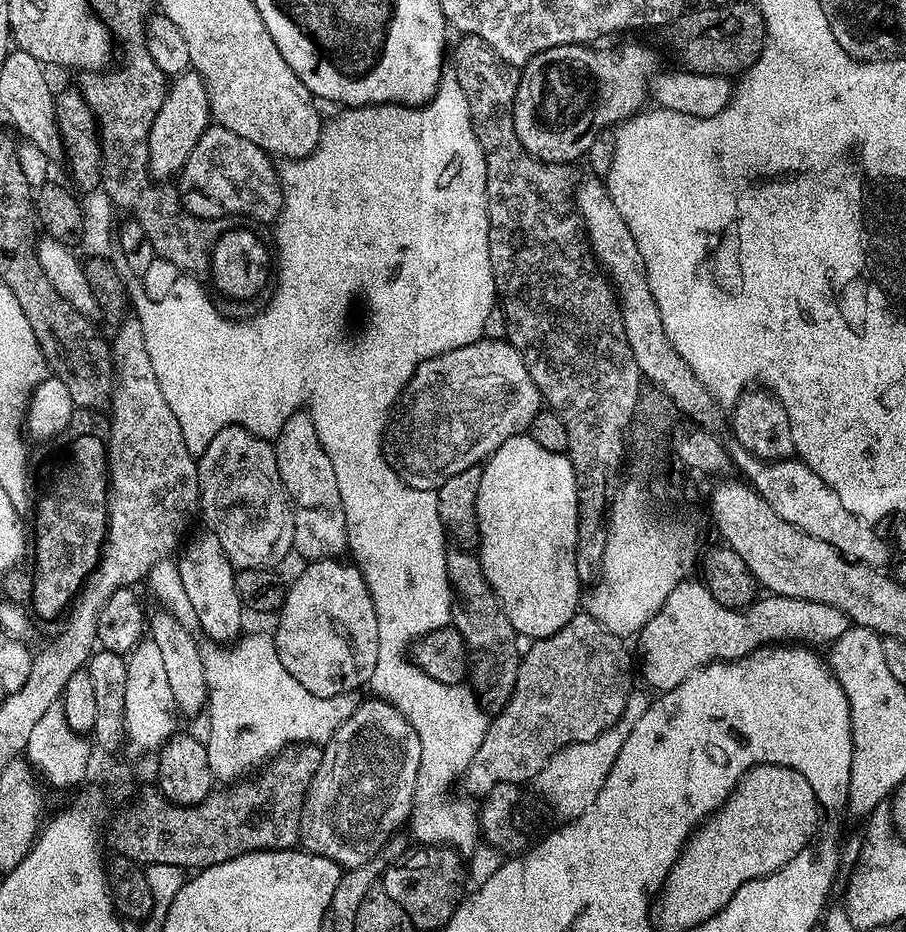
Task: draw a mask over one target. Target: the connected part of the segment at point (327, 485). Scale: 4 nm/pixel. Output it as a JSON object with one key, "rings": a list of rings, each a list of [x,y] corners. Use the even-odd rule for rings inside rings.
{"rings":[[[297,410],[293,416],[289,416],[288,421],[280,425],[274,447],[278,474],[292,501],[292,547],[295,555],[305,556],[303,559],[308,562],[339,557],[348,547],[348,535],[346,518],[338,494],[336,466],[330,462],[328,449],[322,446],[320,434],[314,430],[311,415],[307,411]]]}

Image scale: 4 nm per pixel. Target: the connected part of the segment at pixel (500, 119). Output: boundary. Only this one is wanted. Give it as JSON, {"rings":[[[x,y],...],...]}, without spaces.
{"rings":[[[461,35],[456,44],[456,53],[451,53],[450,64],[454,69],[454,75],[458,86],[464,95],[464,104],[470,106],[470,114],[474,114],[472,124],[478,124],[478,134],[488,134],[502,130],[510,138],[518,138],[514,130],[514,94],[518,90],[520,81],[520,68],[515,64],[508,64],[482,38],[477,36]]]}

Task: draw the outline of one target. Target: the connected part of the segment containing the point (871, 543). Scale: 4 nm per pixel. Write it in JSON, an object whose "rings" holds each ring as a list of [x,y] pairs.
{"rings":[[[736,446],[731,449],[732,463],[738,469],[739,475],[766,502],[770,502],[770,510],[778,514],[778,518],[790,522],[798,530],[834,546],[847,560],[856,564],[866,564],[870,568],[883,569],[888,560],[888,548],[884,540],[875,532],[871,523],[859,520],[850,510],[842,506],[838,494],[810,470],[810,466],[799,458],[787,460],[760,460],[746,449]]]}

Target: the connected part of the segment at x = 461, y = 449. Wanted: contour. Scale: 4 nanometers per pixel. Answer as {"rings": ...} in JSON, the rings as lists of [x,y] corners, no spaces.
{"rings":[[[487,338],[473,339],[470,344],[463,344],[461,348],[455,348],[449,352],[441,352],[440,355],[424,360],[414,370],[414,374],[408,377],[408,383],[403,385],[400,399],[398,401],[398,415],[396,420],[396,460],[398,471],[401,477],[414,488],[435,489],[437,486],[444,484],[446,478],[450,478],[454,474],[462,474],[462,470],[466,470],[475,464],[483,465],[488,457],[493,456],[498,450],[498,446],[502,446],[502,442],[506,442],[506,438],[514,438],[515,436],[527,433],[530,422],[534,422],[536,415],[542,410],[542,397],[538,386],[534,382],[534,378],[530,378],[530,370],[526,366],[526,362],[522,358],[522,354],[513,344],[509,344],[507,339],[489,340]]]}

